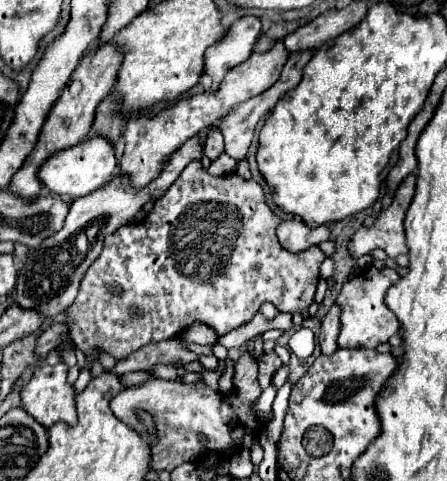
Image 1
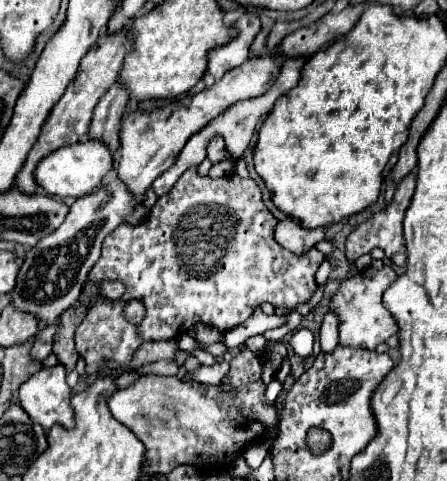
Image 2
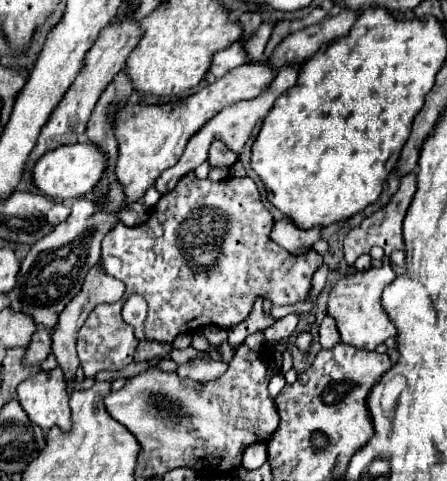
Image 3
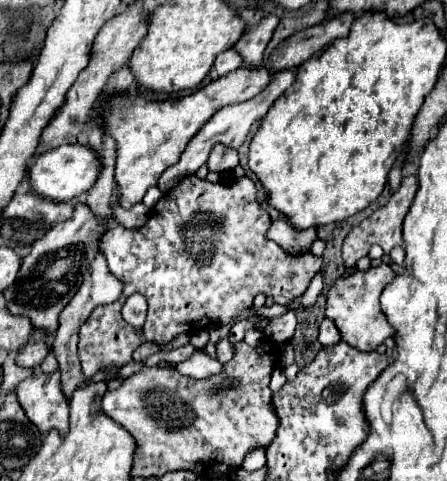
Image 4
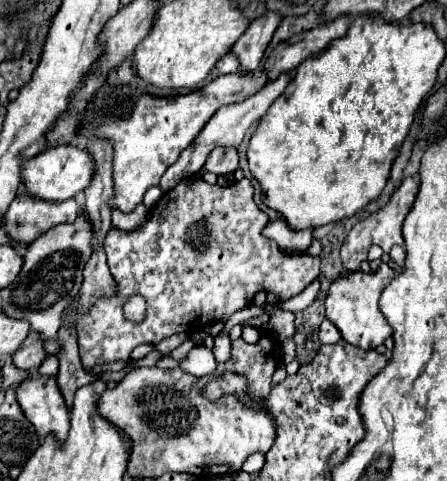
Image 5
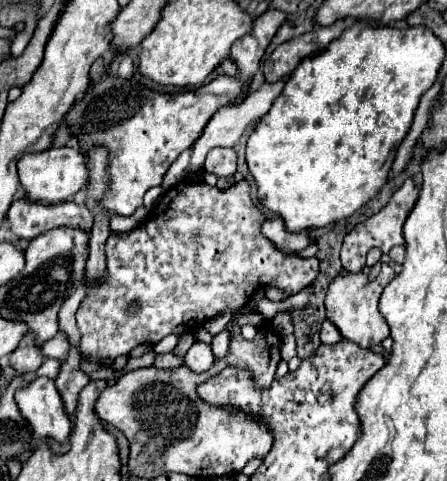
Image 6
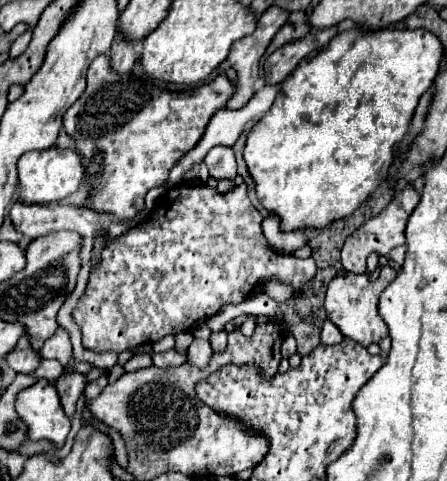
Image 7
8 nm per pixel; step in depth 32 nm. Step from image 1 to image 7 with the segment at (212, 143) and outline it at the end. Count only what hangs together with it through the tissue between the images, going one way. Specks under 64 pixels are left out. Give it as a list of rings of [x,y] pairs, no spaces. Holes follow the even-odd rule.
[[[216,146],[212,148],[212,152],[208,152],[208,156],[204,158],[210,176],[216,180],[234,180],[236,178],[236,160],[234,160],[234,152],[232,148],[224,148],[224,146]]]

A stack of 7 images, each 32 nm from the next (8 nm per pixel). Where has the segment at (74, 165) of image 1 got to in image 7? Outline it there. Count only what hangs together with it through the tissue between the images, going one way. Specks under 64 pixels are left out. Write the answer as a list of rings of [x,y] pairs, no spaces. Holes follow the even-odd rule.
[[[56,146],[42,152],[28,152],[18,160],[18,200],[28,204],[60,202],[80,188],[84,182],[84,166],[76,150],[60,150]]]

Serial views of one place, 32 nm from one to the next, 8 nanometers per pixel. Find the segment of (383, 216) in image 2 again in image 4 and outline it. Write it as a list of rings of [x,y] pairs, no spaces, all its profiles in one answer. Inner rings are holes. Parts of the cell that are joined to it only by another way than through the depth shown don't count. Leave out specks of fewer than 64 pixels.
[[[416,176],[402,178],[400,188],[392,194],[392,198],[388,200],[388,204],[382,206],[380,210],[376,210],[372,216],[368,216],[366,220],[362,220],[358,226],[354,226],[350,230],[350,234],[346,236],[344,246],[342,246],[342,260],[344,260],[346,268],[356,268],[356,262],[368,254],[368,250],[370,250],[372,244],[382,246],[384,252],[390,252],[394,246],[402,246],[404,244],[402,242],[402,220],[404,220],[404,216],[408,214],[408,210],[412,206],[412,200],[416,196],[416,190],[418,190]]]

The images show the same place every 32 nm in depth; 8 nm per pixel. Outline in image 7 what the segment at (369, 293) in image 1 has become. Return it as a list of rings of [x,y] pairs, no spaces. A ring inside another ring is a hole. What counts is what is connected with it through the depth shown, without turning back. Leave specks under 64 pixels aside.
[[[384,266],[380,270],[380,276],[372,280],[368,274],[350,274],[342,272],[336,276],[326,290],[326,312],[328,320],[332,320],[340,332],[346,338],[356,340],[364,348],[370,344],[378,344],[382,338],[388,336],[388,326],[386,322],[378,316],[378,296],[384,292],[384,288],[396,278],[396,270],[390,266]]]

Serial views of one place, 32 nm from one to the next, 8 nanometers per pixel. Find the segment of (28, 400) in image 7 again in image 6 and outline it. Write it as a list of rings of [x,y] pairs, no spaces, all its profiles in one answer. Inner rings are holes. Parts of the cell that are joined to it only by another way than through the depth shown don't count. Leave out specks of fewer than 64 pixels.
[[[36,378],[16,392],[20,414],[28,420],[34,440],[52,438],[58,444],[70,436],[70,418],[64,412],[62,398],[50,378]]]

